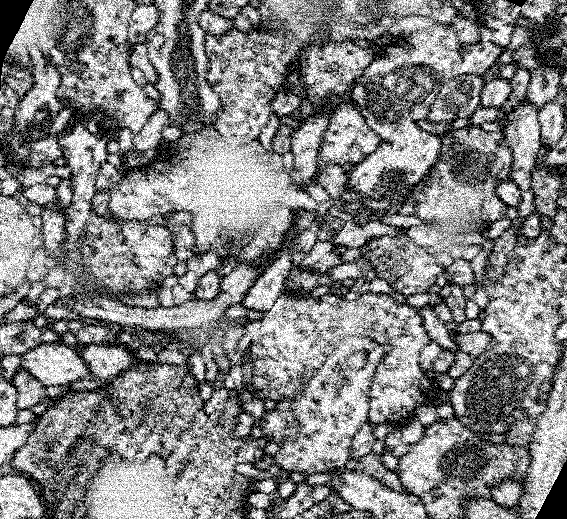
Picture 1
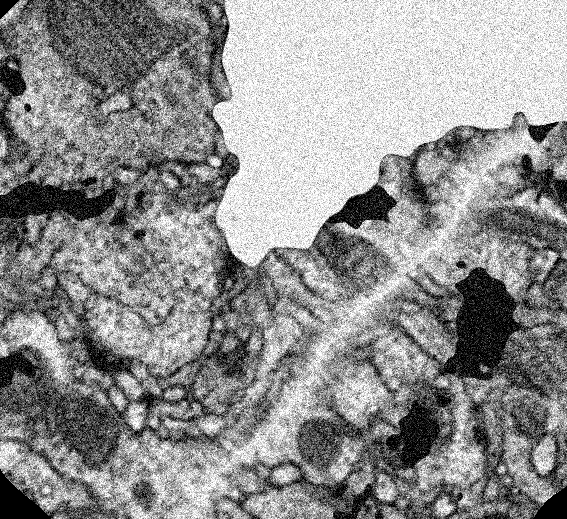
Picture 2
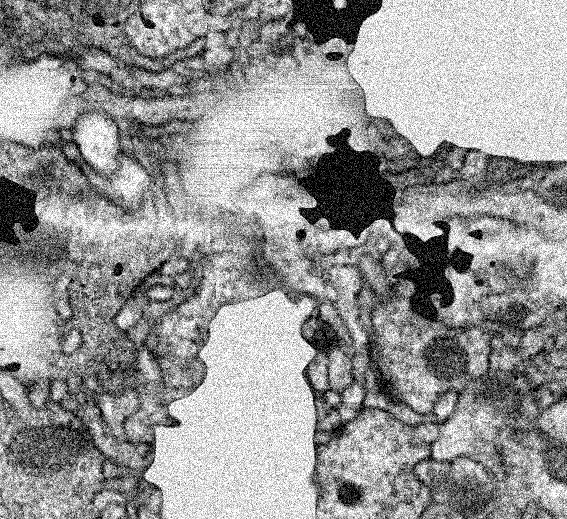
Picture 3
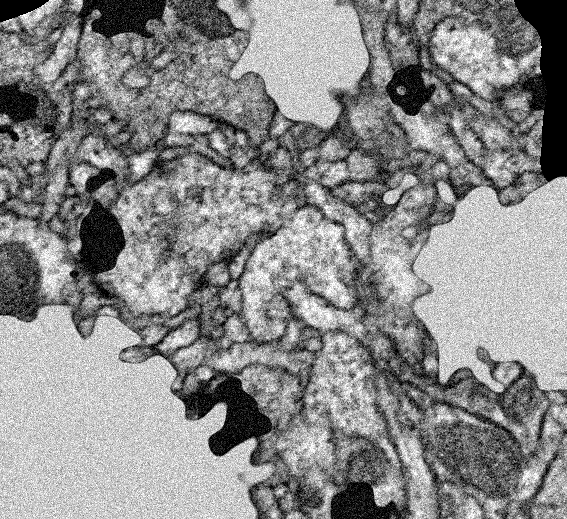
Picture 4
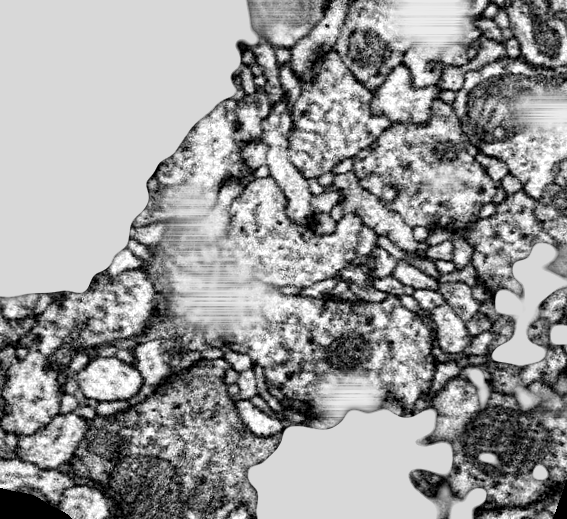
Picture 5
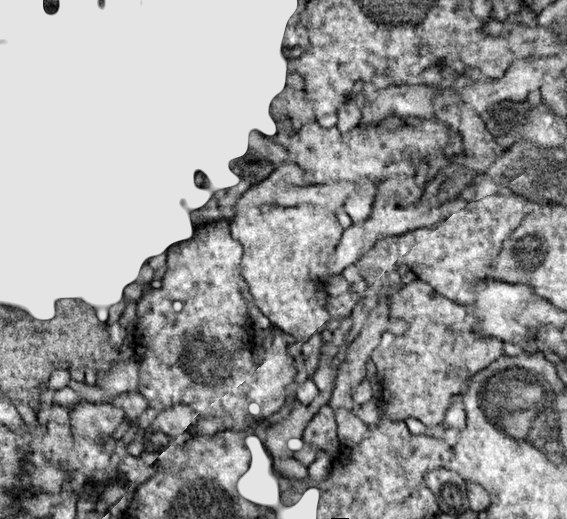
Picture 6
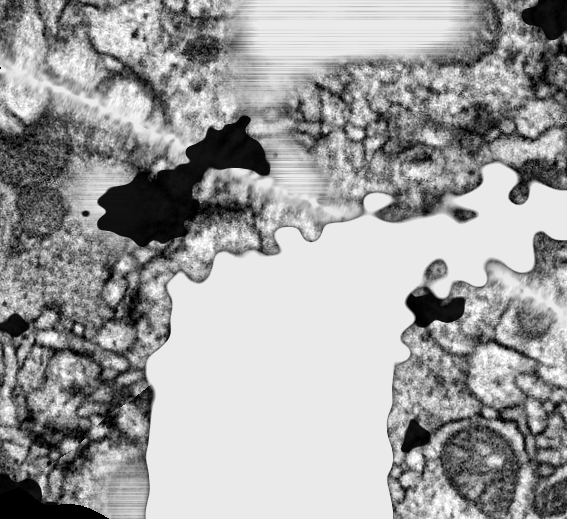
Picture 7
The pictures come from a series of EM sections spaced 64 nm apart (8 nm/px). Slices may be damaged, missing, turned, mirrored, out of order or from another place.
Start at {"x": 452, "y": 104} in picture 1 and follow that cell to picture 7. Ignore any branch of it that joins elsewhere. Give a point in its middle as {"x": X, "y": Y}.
{"x": 533, "y": 387}

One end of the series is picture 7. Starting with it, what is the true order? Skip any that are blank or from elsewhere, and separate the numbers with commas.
7, 6, 5, 4, 3, 2, 1

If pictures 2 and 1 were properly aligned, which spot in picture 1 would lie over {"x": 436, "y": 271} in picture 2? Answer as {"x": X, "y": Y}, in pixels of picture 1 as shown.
{"x": 255, "y": 123}

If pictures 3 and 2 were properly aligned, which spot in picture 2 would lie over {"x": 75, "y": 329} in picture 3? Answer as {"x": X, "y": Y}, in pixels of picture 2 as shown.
{"x": 85, "y": 148}

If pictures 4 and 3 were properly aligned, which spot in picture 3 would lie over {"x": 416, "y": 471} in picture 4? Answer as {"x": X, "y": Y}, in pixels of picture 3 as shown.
{"x": 518, "y": 206}

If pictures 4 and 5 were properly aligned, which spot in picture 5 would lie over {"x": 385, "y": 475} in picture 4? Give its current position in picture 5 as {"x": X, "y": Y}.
{"x": 363, "y": 34}

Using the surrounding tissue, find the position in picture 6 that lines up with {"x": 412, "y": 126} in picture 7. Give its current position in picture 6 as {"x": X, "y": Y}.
{"x": 380, "y": 97}

